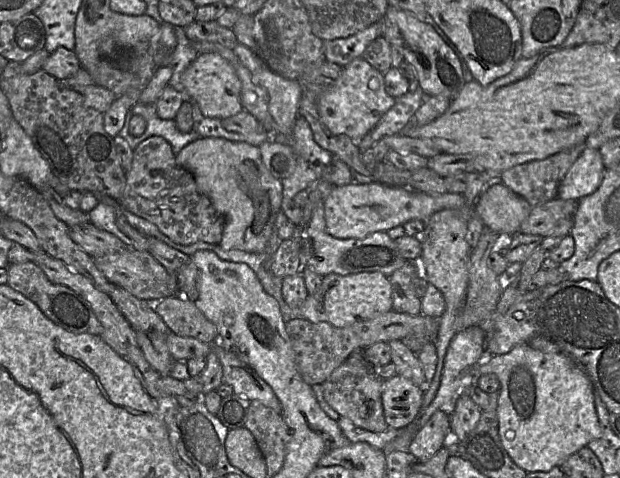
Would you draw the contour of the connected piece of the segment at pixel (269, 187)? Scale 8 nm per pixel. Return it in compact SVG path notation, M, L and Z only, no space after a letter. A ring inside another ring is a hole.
M200 138L186 145L176 156L179 166L189 171L199 191L205 195L224 218L223 236L218 244L223 250L244 250L262 253L275 231L275 222L281 211L283 187L281 180L272 176L261 159L259 147L247 142L234 142L224 138Z

